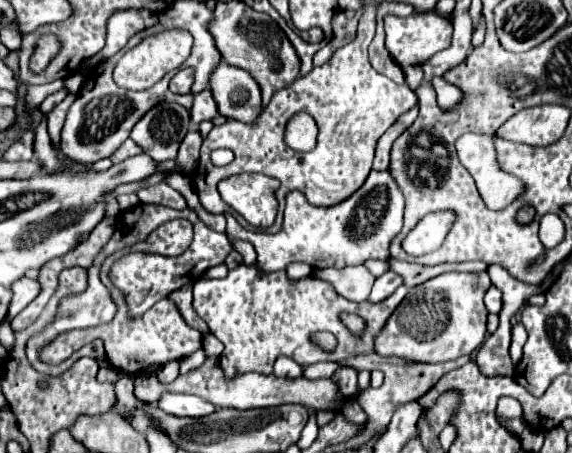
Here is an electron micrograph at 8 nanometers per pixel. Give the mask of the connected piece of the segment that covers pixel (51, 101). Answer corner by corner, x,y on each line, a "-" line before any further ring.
60,89
58,93
52,93
52,95
48,95
46,99
44,99
44,103
40,105
40,111
44,111
44,113
50,113
64,97
68,95
68,89

